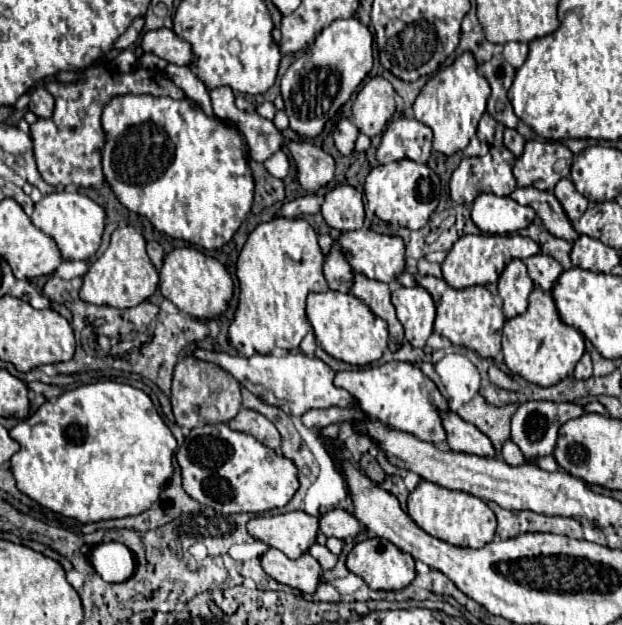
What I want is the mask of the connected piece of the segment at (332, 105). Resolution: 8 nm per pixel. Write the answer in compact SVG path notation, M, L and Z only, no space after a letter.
M359 17L337 19L325 27L315 43L297 57L281 79L281 95L289 125L303 137L317 137L323 125L353 95L373 67L373 35Z

